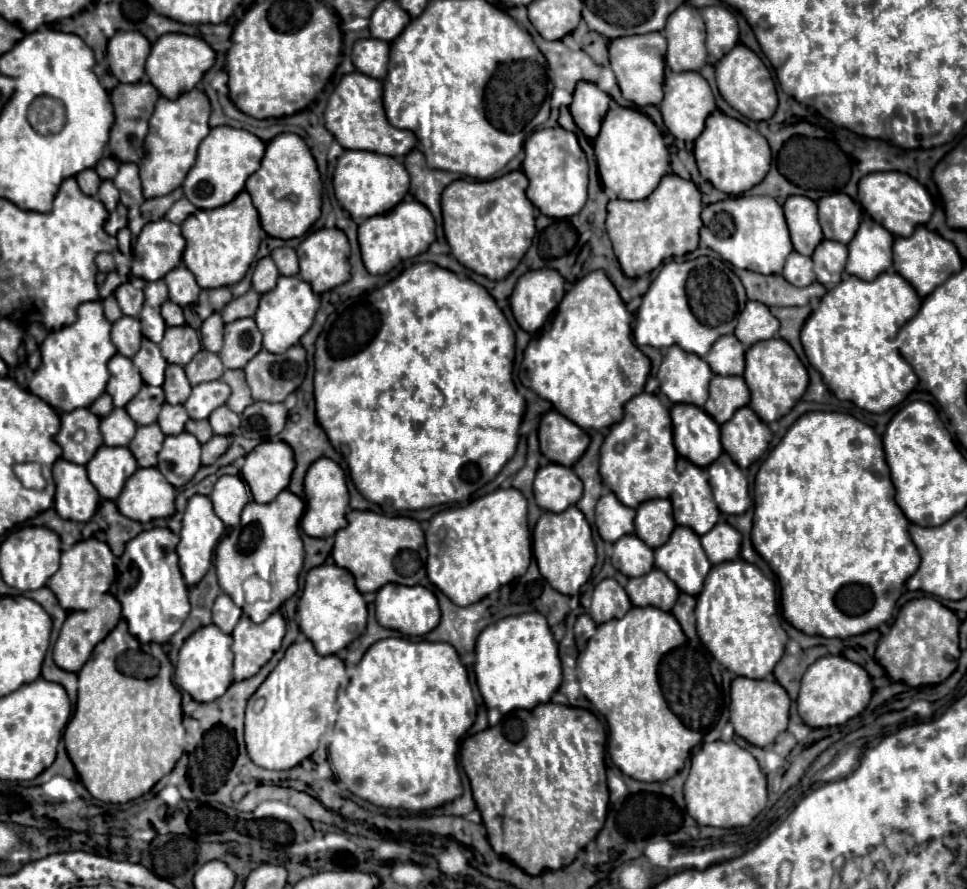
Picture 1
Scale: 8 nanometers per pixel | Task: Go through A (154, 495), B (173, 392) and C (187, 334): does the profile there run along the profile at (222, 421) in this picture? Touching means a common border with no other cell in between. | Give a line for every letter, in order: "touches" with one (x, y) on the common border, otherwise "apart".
A: apart
B: apart
C: apart

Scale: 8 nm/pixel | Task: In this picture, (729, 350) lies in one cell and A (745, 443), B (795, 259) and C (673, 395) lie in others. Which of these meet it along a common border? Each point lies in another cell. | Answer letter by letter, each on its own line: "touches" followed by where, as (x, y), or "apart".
A: apart
B: apart
C: touches (709, 366)

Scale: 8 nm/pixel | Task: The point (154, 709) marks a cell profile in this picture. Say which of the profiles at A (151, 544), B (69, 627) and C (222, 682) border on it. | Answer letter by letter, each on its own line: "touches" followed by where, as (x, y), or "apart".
A: touches (129, 630)
B: touches (97, 644)
C: touches (174, 682)

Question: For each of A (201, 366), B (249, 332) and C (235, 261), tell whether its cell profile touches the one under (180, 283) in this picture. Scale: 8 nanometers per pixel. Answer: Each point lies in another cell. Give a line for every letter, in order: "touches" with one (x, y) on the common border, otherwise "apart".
A: apart
B: apart
C: touches (193, 275)

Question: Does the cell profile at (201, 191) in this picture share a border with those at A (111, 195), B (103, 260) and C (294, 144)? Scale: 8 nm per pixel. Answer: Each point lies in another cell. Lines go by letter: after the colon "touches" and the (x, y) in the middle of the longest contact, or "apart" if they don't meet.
A: apart
B: apart
C: touches (258, 167)

